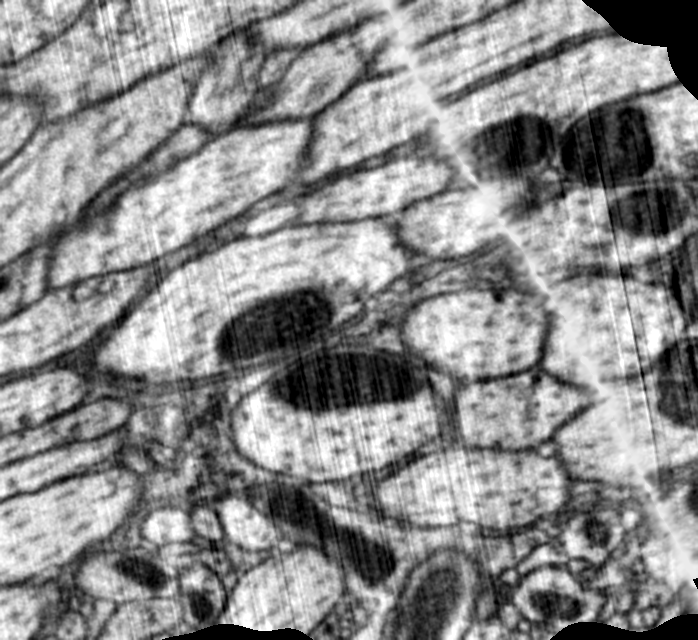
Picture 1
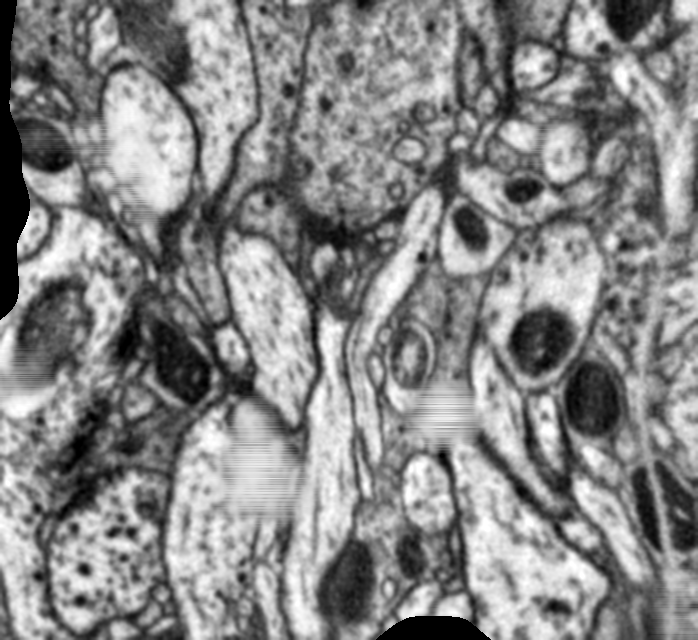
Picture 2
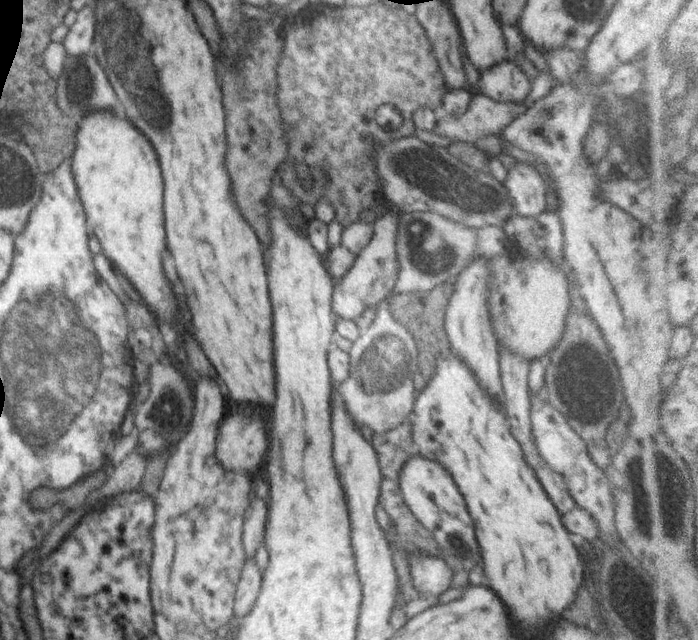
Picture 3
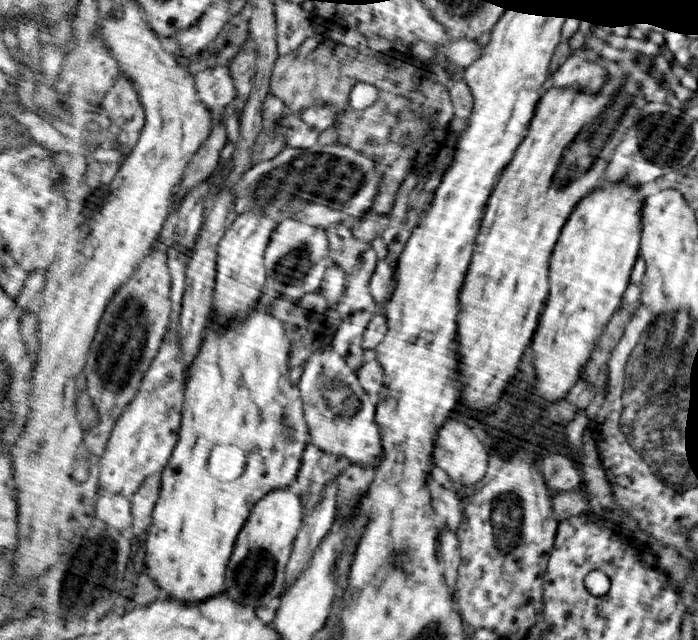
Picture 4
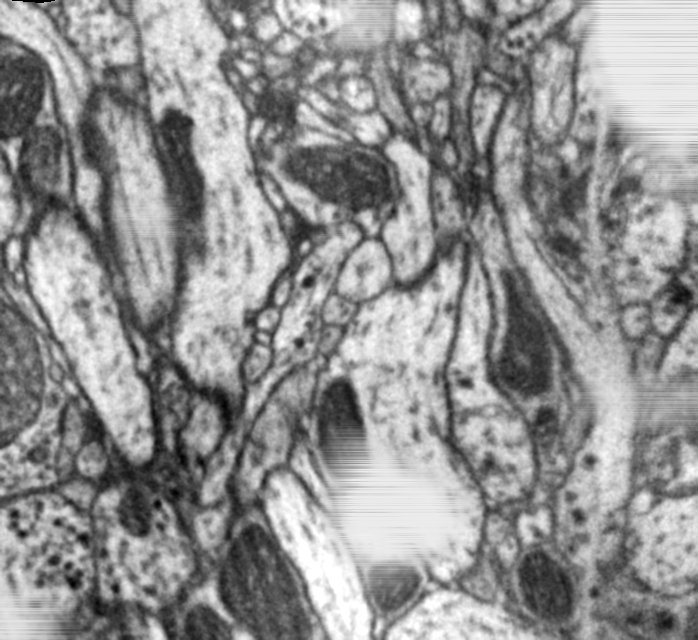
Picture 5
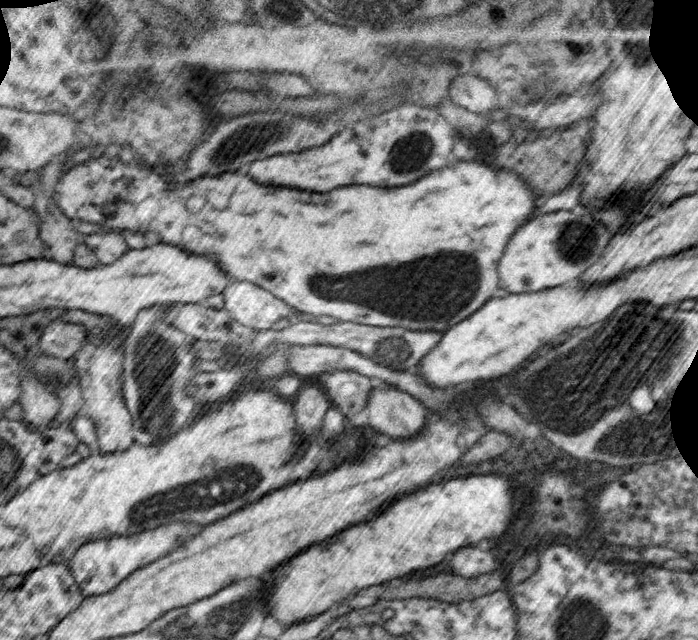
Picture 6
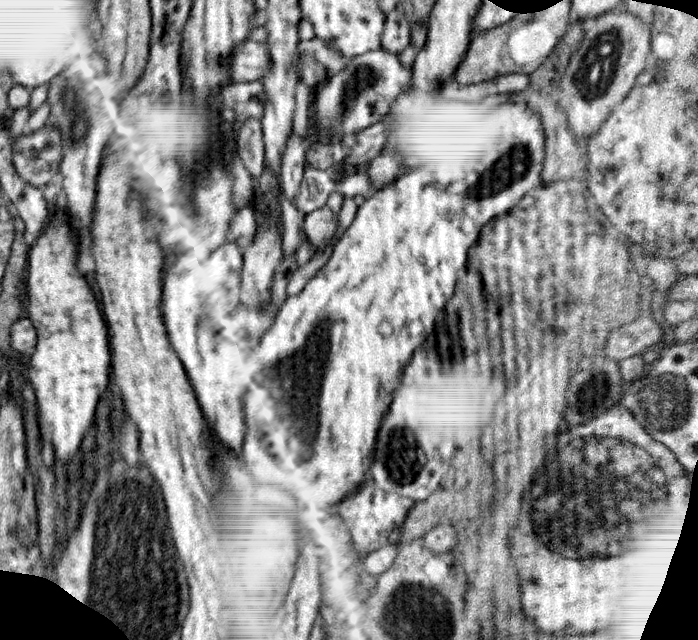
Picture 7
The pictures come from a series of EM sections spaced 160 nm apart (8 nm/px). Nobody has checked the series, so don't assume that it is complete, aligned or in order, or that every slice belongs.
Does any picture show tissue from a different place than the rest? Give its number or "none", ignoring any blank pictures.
1

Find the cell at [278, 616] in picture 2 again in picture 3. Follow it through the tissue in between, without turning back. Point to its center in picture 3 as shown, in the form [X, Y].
[246, 597]

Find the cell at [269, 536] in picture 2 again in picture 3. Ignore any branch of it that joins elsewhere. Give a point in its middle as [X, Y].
[256, 515]

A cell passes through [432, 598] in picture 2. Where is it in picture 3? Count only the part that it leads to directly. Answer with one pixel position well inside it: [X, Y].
[432, 575]

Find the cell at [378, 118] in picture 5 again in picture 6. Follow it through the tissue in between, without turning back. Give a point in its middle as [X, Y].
[99, 363]

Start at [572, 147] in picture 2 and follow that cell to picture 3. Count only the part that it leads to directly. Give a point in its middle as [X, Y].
[527, 187]

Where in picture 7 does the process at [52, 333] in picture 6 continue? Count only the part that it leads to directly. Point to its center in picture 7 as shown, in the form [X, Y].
[396, 35]

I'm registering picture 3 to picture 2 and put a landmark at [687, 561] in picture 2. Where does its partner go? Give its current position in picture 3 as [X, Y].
[677, 554]

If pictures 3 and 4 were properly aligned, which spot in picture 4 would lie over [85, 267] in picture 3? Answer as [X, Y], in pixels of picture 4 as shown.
[631, 304]

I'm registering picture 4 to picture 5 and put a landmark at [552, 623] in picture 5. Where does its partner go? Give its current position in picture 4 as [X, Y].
[88, 598]

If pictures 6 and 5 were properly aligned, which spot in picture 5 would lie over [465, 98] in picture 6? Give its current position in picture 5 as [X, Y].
[532, 510]

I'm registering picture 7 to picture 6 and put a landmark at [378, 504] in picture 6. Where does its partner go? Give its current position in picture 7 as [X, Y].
[111, 282]

